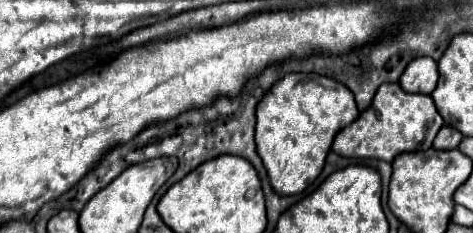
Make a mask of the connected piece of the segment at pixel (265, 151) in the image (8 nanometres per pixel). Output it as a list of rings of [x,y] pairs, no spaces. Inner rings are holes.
[[[289,73],[263,95],[255,115],[255,145],[271,187],[279,195],[297,195],[319,177],[333,137],[355,121],[359,111],[351,91],[335,79],[317,73]]]

